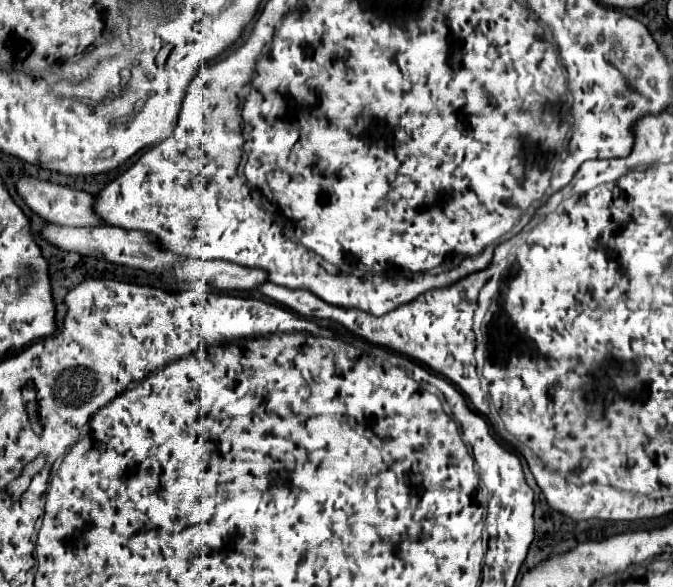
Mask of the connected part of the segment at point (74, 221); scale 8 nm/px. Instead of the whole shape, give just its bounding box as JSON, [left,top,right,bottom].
[15,177,101,227]

